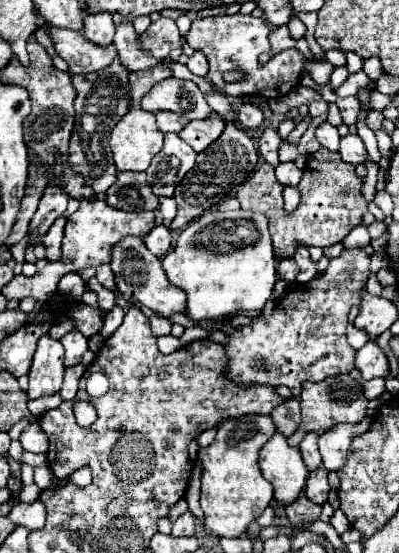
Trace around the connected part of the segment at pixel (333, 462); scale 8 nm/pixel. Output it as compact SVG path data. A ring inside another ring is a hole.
M367 416L359 426L335 426L327 434L319 436L319 452L323 458L323 466L329 472L337 472L345 466L349 444L353 442L353 436L365 432L371 426L371 418Z

